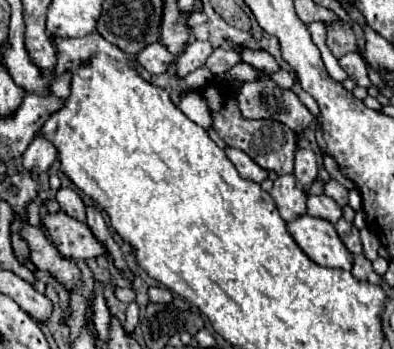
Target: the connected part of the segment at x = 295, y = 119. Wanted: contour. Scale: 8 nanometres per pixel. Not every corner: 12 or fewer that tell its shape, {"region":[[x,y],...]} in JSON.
{"region":[[273,80],[247,82],[243,118],[271,118],[301,134],[315,116]]}

